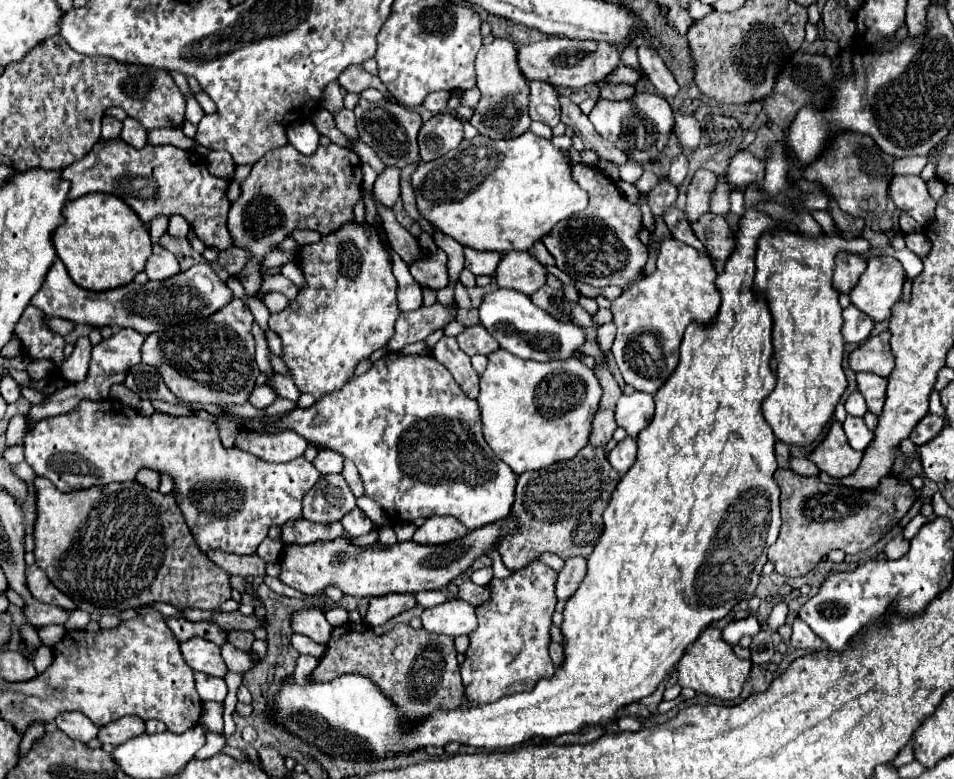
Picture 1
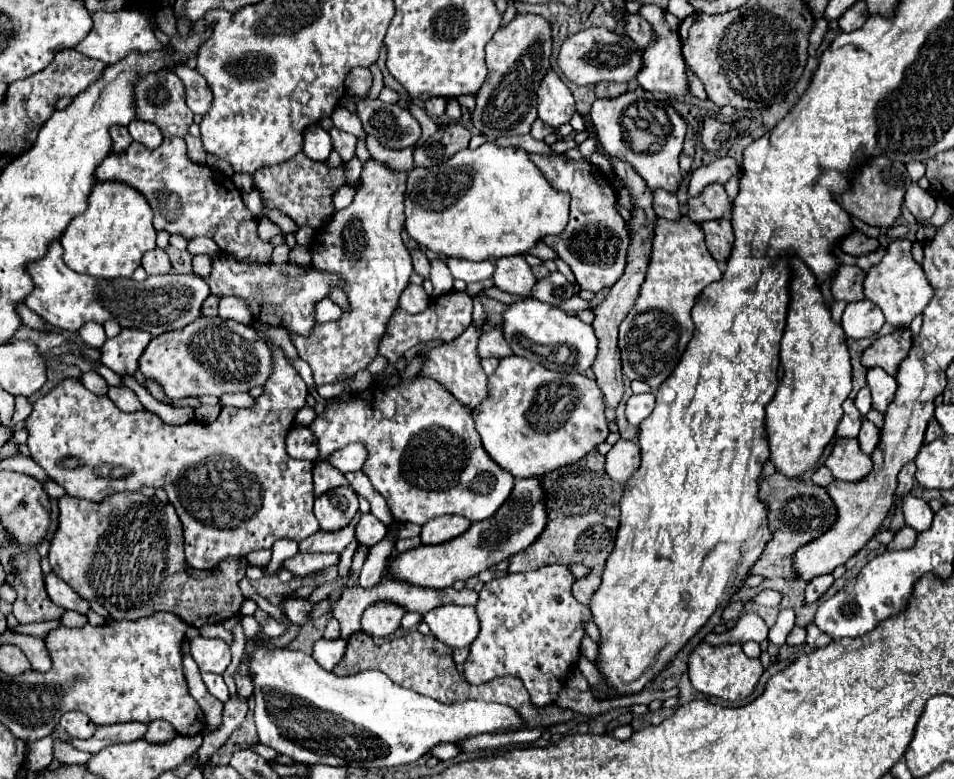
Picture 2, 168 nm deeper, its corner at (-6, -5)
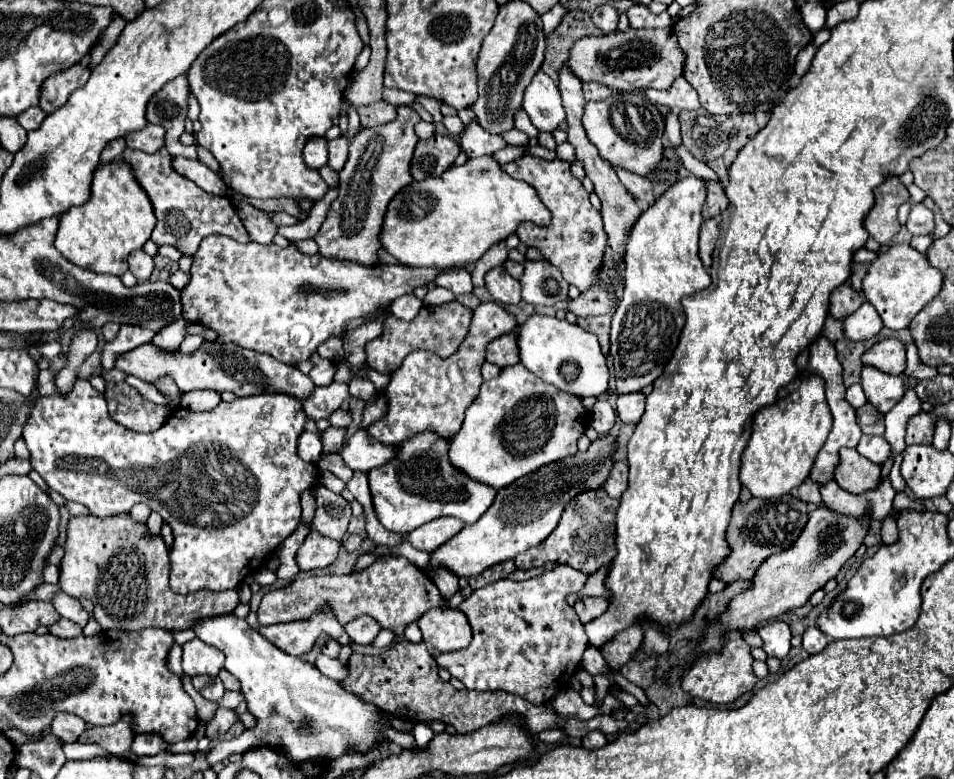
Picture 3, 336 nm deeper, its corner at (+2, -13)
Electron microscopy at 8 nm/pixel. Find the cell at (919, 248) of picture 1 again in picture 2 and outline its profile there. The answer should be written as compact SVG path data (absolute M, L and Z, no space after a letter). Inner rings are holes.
M894 239L888 245L888 251L884 259L874 265L866 279L864 279L864 295L870 299L874 305L878 305L886 317L886 321L892 327L908 327L910 321L924 311L928 301L932 299L932 287L922 271L920 265L912 261L912 241L910 239Z

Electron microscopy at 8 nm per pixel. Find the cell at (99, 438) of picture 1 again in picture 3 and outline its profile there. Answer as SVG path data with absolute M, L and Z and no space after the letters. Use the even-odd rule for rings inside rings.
M78 379L74 389L66 397L60 397L58 393L54 393L50 397L40 397L40 401L32 409L32 415L24 427L22 437L32 453L32 459L30 459L32 467L40 473L40 477L48 483L48 487L58 491L68 501L86 505L96 517L130 513L130 509L136 503L148 503L152 507L152 511L160 513L160 517L170 525L172 535L174 535L174 545L170 547L170 589L174 593L188 595L188 593L196 593L202 589L208 589L208 591L236 589L246 575L258 571L262 567L262 561L270 553L274 553L286 537L290 537L296 531L296 527L300 525L300 495L302 495L302 491L312 489L314 483L318 481L318 467L314 463L302 461L296 455L296 441L300 437L300 431L304 431L304 425L306 425L306 413L298 399L294 399L290 395L282 395L282 393L264 393L264 395L252 395L252 397L236 397L234 401L228 401L228 403L220 401L214 409L202 411L202 413L178 407L172 411L172 417L160 429L156 429L156 433L136 433L136 431L124 429L124 425L112 421L112 417L108 417L104 393L98 393L90 385L90 381Z

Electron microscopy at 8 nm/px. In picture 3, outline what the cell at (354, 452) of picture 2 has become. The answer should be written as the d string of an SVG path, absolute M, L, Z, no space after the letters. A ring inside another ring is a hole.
M364 429L356 431L348 445L344 445L340 451L342 459L352 471L370 471L374 467L386 465L392 461L392 457L396 457L396 453L396 445L380 445L380 441L374 441Z

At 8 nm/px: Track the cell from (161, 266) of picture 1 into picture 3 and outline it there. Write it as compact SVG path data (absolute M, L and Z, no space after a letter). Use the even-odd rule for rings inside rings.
M140 249L136 253L130 253L128 263L130 263L130 271L138 279L138 283L144 283L144 281L150 279L150 273L154 269L154 259L146 251Z

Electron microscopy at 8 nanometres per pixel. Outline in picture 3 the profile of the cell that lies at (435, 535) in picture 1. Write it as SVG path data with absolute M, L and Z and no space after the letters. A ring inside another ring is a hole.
M440 517L436 521L428 521L428 523L420 525L412 533L408 533L408 541L416 549L432 553L440 545L444 545L448 539L452 539L458 531L462 531L462 527L464 527L464 523L460 519Z

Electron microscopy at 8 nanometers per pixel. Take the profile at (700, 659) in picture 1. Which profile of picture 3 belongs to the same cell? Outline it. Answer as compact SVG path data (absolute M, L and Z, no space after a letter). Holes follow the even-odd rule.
M732 631L726 635L726 645L724 645L722 653L712 655L712 657L706 655L706 657L694 661L692 669L688 669L682 677L682 689L692 697L700 697L710 703L720 703L720 705L732 703L756 685L758 679L752 673L752 663L754 663L754 657L750 653L750 645L744 641L742 633Z

